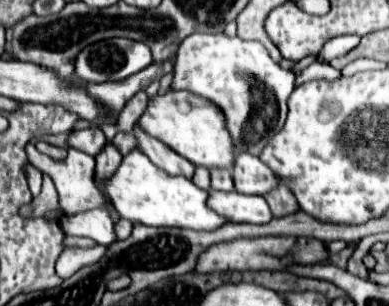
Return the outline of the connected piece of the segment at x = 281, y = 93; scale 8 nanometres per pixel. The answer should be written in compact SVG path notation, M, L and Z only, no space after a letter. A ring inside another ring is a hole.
M223 31L219 33L193 33L177 49L177 61L173 71L171 89L187 89L191 93L203 95L225 113L227 129L235 141L239 153L259 155L265 143L283 127L287 117L287 99L295 89L295 73L279 67L259 41L243 41L237 35L229 37Z

